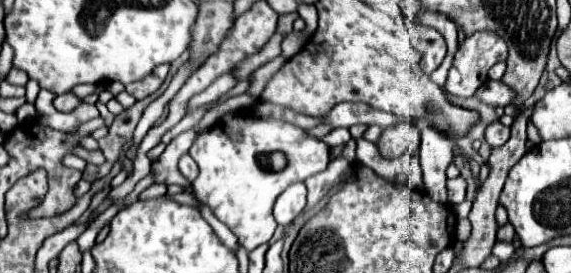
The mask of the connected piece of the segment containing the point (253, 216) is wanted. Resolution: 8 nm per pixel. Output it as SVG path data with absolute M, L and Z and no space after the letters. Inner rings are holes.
M243 111L223 113L215 125L199 137L195 137L189 155L199 165L199 175L191 183L191 193L199 197L199 203L207 205L211 213L225 223L239 239L239 245L247 251L267 243L277 227L273 219L275 199L293 183L323 171L329 165L329 147L311 137L301 127L295 127L283 119L257 117ZM227 121L233 121L227 127ZM281 151L287 165L275 171L265 165L269 155Z

